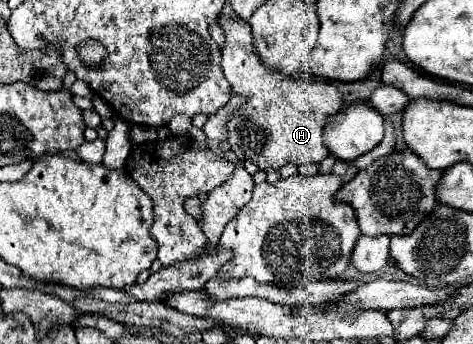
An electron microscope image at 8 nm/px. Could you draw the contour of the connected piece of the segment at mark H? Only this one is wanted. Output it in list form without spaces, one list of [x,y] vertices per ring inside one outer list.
[[[219,17],[219,25],[225,33],[221,69],[233,93],[239,93],[239,97],[245,99],[245,103],[235,109],[227,121],[227,141],[237,157],[253,161],[263,171],[279,169],[285,163],[303,165],[323,161],[329,153],[323,143],[323,127],[331,115],[341,111],[341,93],[329,81],[287,77],[277,69],[263,65],[261,57],[253,51],[255,47],[249,23]]]

